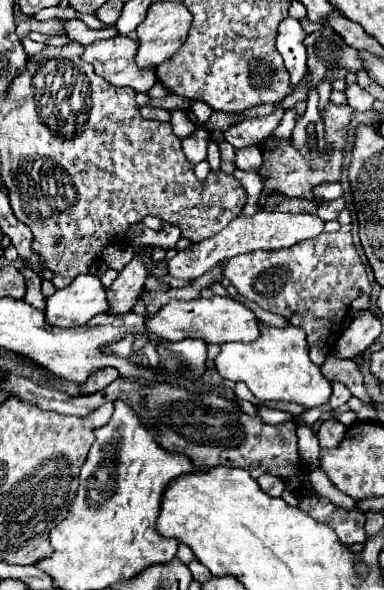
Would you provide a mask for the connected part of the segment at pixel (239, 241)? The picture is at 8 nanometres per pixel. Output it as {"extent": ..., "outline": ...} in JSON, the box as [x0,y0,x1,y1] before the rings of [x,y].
{"extent":[168,210,324,280],"outline":[[[258,210],[254,216],[250,218],[234,218],[220,234],[216,234],[212,240],[196,244],[188,250],[180,250],[170,262],[168,262],[168,274],[176,280],[196,280],[202,274],[206,274],[208,270],[212,270],[214,266],[218,266],[218,262],[222,262],[224,258],[232,258],[238,254],[246,254],[252,250],[276,250],[276,248],[288,248],[294,246],[300,240],[308,240],[314,238],[322,232],[324,222],[318,216],[310,216],[310,214],[298,214],[298,216],[290,216],[290,214],[280,214],[280,212],[264,212]]]}

